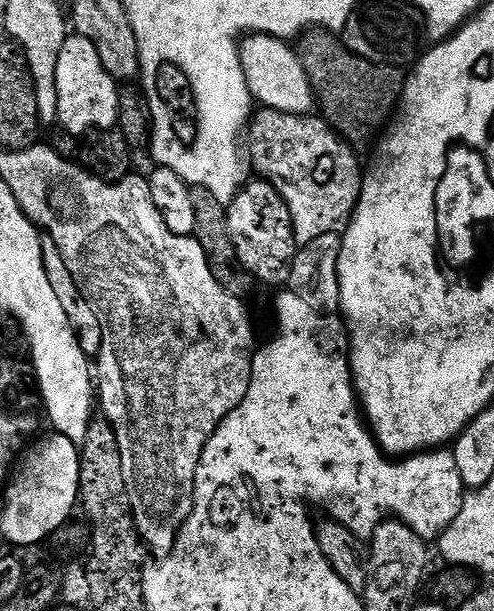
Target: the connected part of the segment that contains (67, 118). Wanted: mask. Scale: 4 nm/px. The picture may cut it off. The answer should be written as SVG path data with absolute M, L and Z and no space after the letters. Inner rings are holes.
M70 33L59 48L59 65L55 67L55 88L59 92L57 122L69 134L88 136L99 130L112 130L119 116L119 83L103 68L99 52L82 34Z

